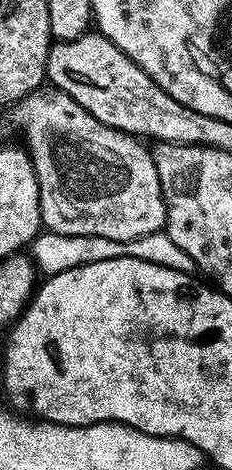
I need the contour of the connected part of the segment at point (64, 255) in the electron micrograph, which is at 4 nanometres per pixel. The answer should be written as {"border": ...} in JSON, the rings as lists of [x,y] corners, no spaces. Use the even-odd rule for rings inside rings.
{"border":[[[42,232],[30,243],[28,254],[35,267],[46,276],[68,272],[68,268],[80,268],[84,264],[96,264],[96,260],[112,260],[113,258],[135,258],[152,264],[160,264],[164,268],[179,270],[185,274],[195,269],[192,256],[188,256],[184,248],[172,244],[172,240],[165,232],[145,234],[127,242],[108,240],[104,236],[68,236]]]}

